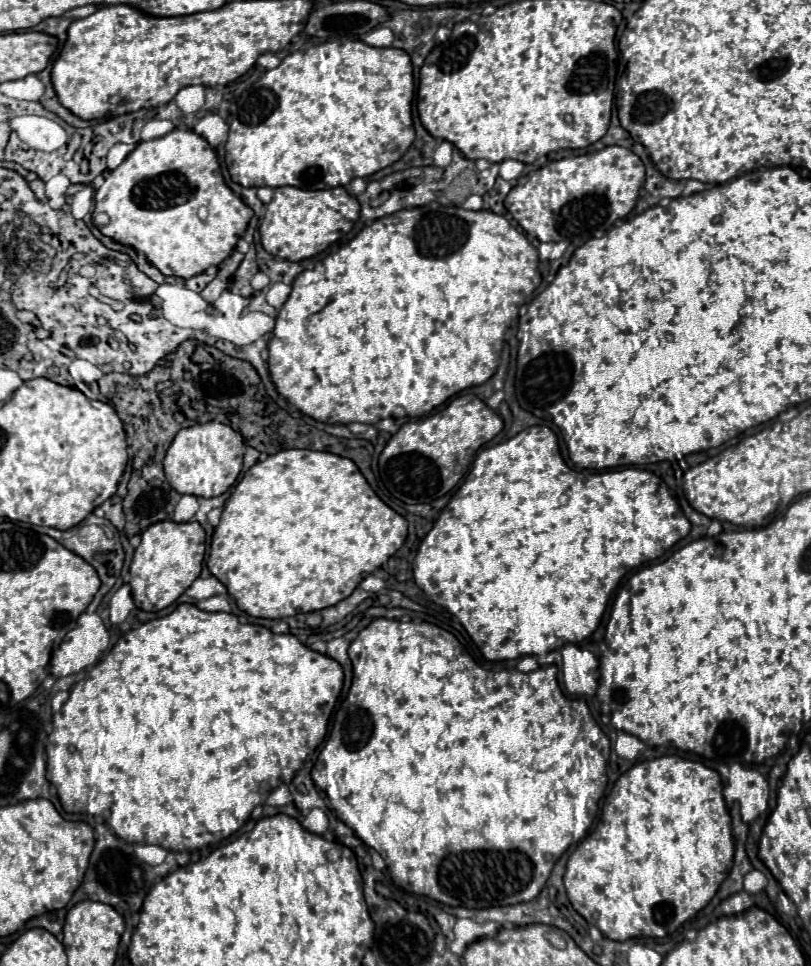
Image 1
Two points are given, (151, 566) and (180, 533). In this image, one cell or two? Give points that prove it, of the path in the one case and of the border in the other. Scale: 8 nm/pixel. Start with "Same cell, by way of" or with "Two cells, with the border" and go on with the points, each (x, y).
Same cell, by way of (153, 569)

